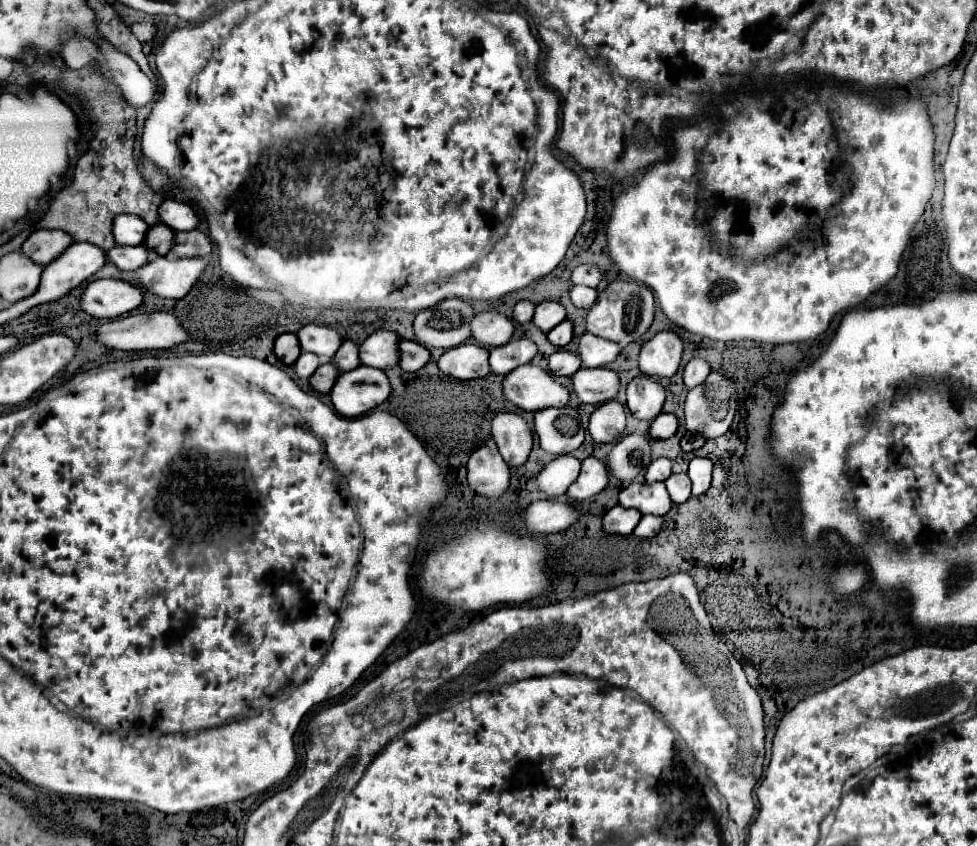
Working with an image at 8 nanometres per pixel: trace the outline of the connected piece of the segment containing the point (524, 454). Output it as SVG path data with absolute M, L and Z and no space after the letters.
M500 412L492 420L492 436L508 466L522 466L532 450L532 430L516 412Z

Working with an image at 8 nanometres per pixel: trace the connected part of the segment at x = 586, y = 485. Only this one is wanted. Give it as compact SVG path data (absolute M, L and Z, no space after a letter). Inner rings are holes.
M590 456L582 462L580 476L570 484L568 496L570 500L586 500L600 490L604 490L608 484L608 468L602 460Z

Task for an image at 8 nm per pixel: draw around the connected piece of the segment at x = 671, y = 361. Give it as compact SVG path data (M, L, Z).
M660 332L648 340L638 356L642 374L648 376L674 376L682 360L682 340L674 332Z

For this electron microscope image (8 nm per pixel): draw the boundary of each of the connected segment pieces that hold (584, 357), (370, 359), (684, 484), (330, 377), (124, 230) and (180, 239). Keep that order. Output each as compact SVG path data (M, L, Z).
M584 334L580 338L580 360L584 368L602 368L618 358L624 346L608 342L606 338L596 338L594 334Z
M378 330L378 332L370 334L364 340L364 344L360 346L360 360L362 360L362 364L380 368L380 370L398 366L398 362L400 362L398 344L400 344L400 336L396 332Z
M672 474L664 484L674 504L686 502L690 498L690 478L686 474Z
M332 362L322 364L322 366L316 370L316 374L310 376L312 388L318 390L318 392L322 392L322 394L328 394L328 392L332 390L336 378L338 378L338 372L340 372L340 370L336 370L336 366L332 366Z
M120 214L114 218L114 238L116 244L120 246L140 246L140 242L144 242L146 232L148 232L148 224L132 214Z
M192 230L192 232L178 232L174 236L174 246L170 250L170 256L210 256L214 250L212 240L208 238L208 234L200 232L200 230Z

